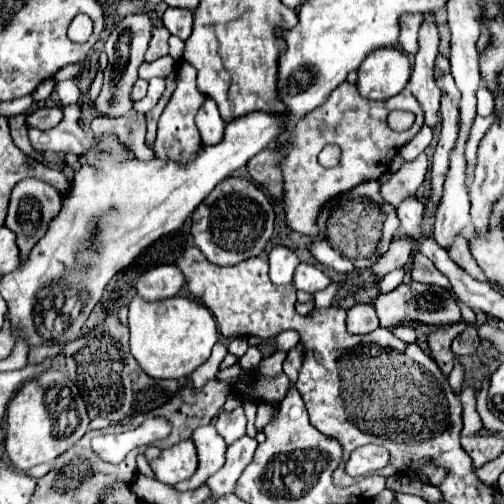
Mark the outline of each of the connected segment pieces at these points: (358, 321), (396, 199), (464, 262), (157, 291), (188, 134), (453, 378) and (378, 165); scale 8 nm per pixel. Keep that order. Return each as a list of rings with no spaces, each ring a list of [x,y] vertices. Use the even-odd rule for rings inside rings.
[[[356,305],[348,311],[346,327],[352,335],[366,335],[378,329],[378,317],[372,305]]]
[[[420,153],[416,159],[406,161],[398,173],[392,173],[390,179],[380,187],[380,193],[386,203],[398,207],[402,199],[408,195],[416,195],[418,187],[422,185],[428,171],[428,159],[426,153]]]
[[[458,235],[458,237],[454,239],[454,245],[448,249],[448,253],[450,253],[450,257],[452,257],[452,259],[454,259],[466,273],[470,273],[474,279],[478,279],[478,281],[486,281],[482,269],[476,265],[474,257],[470,255],[468,243],[466,243],[466,239],[464,239],[462,235]]]
[[[158,265],[146,271],[136,289],[146,301],[160,301],[166,297],[174,297],[184,285],[184,275],[176,265]]]
[[[180,59],[176,63],[176,89],[158,121],[158,139],[154,143],[156,157],[174,159],[176,163],[190,163],[190,159],[198,155],[198,147],[202,147],[202,141],[200,141],[200,133],[196,129],[194,117],[204,101],[206,101],[206,95],[202,95],[196,89],[196,69],[184,59]]]
[[[454,365],[454,369],[452,369],[452,373],[448,375],[448,379],[450,379],[450,385],[452,385],[452,389],[456,391],[456,393],[460,393],[460,385],[462,385],[462,379],[464,379],[464,369],[462,369],[462,365]]]
[[[346,81],[338,85],[328,97],[328,101],[322,107],[310,111],[310,115],[306,115],[304,119],[300,119],[294,131],[290,133],[292,149],[288,151],[288,157],[280,163],[282,165],[280,169],[284,173],[282,207],[286,213],[288,227],[306,237],[318,235],[316,217],[324,207],[324,203],[354,189],[358,183],[366,179],[382,177],[388,171],[392,157],[420,131],[422,123],[424,123],[422,107],[408,89],[404,89],[402,95],[388,99],[386,103],[374,103],[360,97],[356,85]],[[394,109],[412,111],[416,115],[412,129],[402,133],[396,133],[390,129],[390,125],[386,123],[386,117]],[[328,143],[340,145],[342,149],[342,161],[338,167],[332,167],[332,169],[326,169],[318,163],[318,153]]]

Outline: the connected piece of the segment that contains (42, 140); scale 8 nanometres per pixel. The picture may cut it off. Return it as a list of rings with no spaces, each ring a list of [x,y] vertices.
[[[78,103],[70,104],[63,109],[63,119],[60,125],[56,125],[50,131],[30,131],[30,141],[34,149],[38,151],[62,151],[62,153],[74,153],[76,157],[86,157],[94,147],[94,139],[90,133],[84,133],[78,124],[81,110]]]

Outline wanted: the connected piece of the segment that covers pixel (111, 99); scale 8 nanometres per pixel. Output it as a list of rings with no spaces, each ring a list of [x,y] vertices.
[[[128,15],[124,17],[110,33],[106,41],[106,53],[108,53],[108,67],[104,69],[104,85],[94,101],[96,111],[130,111],[134,101],[130,97],[130,91],[138,79],[138,67],[144,61],[144,53],[148,47],[148,41],[152,37],[152,21],[148,15]]]

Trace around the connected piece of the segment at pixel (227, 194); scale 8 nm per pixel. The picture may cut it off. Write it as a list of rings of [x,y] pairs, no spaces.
[[[230,177],[218,183],[214,191],[194,211],[192,237],[198,249],[210,263],[216,265],[238,265],[250,257],[260,255],[272,237],[274,209],[262,189],[250,179]]]

